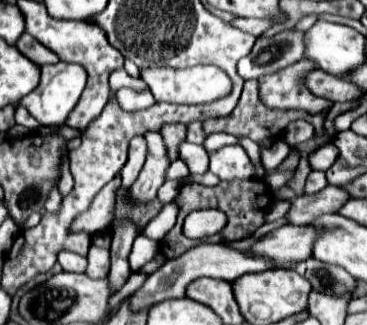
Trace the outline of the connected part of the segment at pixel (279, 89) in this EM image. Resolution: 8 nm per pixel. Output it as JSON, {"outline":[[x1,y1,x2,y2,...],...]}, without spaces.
{"outline":[[301,59,283,71,263,75,259,79,259,93,263,103,273,109,303,109,309,113,319,113,331,107,331,101,313,95,303,85,303,77,311,69,315,69,315,65,307,59]]}

